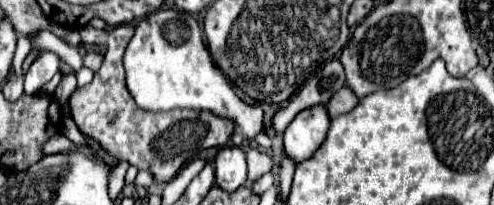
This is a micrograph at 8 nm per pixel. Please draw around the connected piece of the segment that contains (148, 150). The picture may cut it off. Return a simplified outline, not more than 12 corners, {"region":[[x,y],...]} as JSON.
{"region":[[134,27],[80,29],[108,51],[70,111],[118,161],[168,183],[190,157],[224,147],[230,119],[134,105],[122,55]]}

